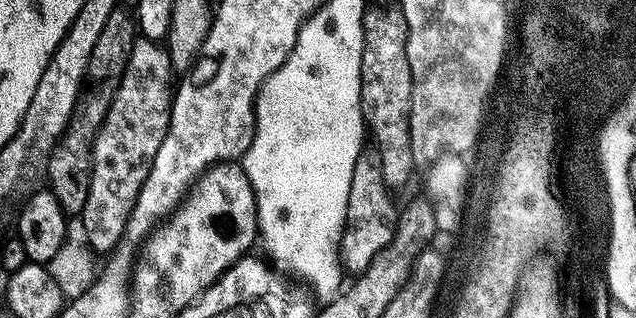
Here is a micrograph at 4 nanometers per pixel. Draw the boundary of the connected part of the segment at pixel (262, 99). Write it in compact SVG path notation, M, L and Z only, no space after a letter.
M300 34L295 40L295 48L291 48L291 56L262 84L257 93L257 127L255 136L251 140L251 148L247 148L243 165L245 175L251 184L254 196L257 197L257 228L260 245L265 245L269 253L268 261L282 275L294 274L302 278L322 300L337 297L342 289L341 274L343 275L343 261L341 259L341 234L345 228L347 216L347 196L351 192L351 176L355 172L355 160L361 154L363 143L367 138L365 118L361 114L361 61L365 59L365 37L363 34Z

